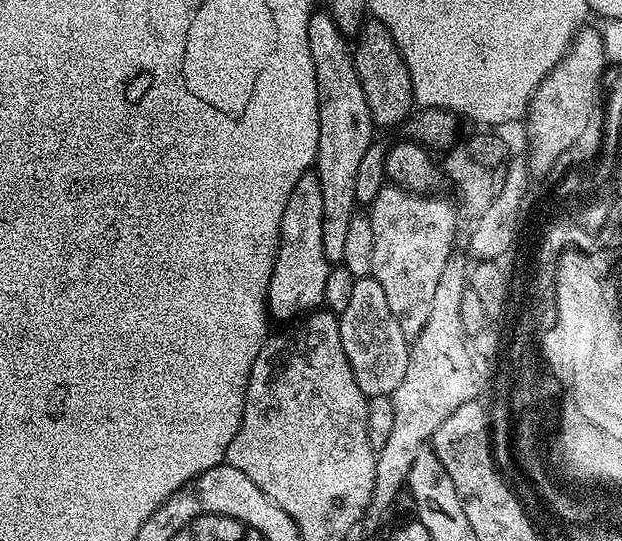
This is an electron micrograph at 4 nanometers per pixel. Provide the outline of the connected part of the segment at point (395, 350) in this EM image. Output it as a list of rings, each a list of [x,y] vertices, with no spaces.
[[[374,277],[358,278],[352,289],[347,307],[338,315],[340,335],[342,336],[342,352],[346,352],[346,360],[354,372],[354,380],[358,380],[358,388],[362,388],[364,395],[370,398],[386,398],[396,391],[398,384],[406,377],[406,364],[410,340],[398,328],[398,320],[390,312],[390,304],[382,292],[382,284]]]

